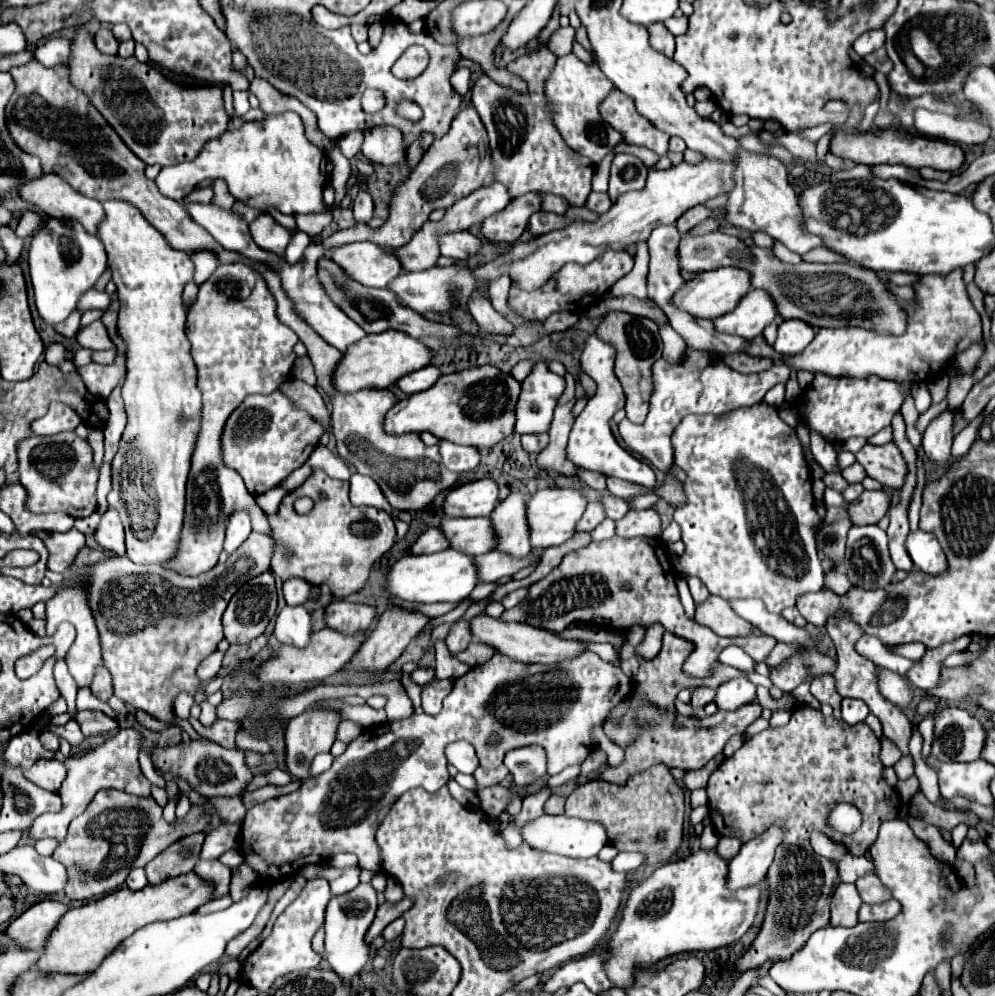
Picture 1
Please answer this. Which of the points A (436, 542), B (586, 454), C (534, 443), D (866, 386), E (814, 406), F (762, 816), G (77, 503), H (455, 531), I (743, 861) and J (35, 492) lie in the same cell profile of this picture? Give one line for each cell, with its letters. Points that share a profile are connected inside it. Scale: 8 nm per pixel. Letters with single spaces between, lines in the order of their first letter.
A
B
C
D E
F
G J
H
I

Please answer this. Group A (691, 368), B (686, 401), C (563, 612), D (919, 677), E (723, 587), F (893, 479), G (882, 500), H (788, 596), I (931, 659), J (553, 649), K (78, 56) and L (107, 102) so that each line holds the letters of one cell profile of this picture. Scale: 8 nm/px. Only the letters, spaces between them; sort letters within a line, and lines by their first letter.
A B
C
D I
E H
F
G
J
K L

